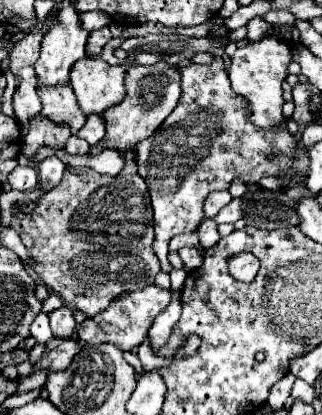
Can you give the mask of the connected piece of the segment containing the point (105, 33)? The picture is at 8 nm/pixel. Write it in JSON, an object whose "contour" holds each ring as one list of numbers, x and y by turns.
{"contour":[[101,27,101,29,95,29,91,31,89,35,89,41,87,41,87,57,97,57,101,55,105,43,111,39,111,33,109,33,109,27]]}

